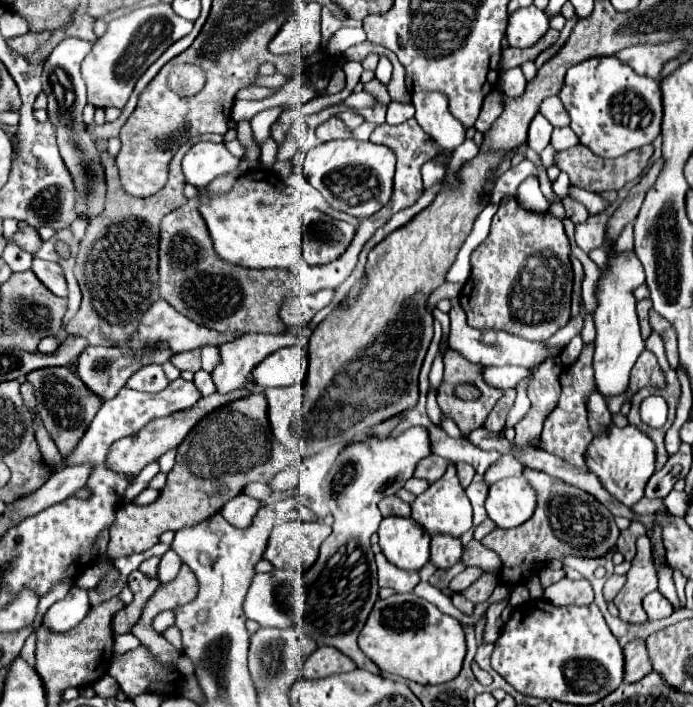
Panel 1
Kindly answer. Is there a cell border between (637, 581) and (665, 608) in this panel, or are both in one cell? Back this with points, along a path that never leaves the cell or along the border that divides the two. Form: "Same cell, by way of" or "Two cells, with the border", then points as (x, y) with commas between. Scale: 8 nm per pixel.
Two cells, with the border (648, 622), (648, 615), (646, 614), (646, 611), (643, 607), (643, 599), (650, 592), (653, 592), (654, 590), (658, 589)

